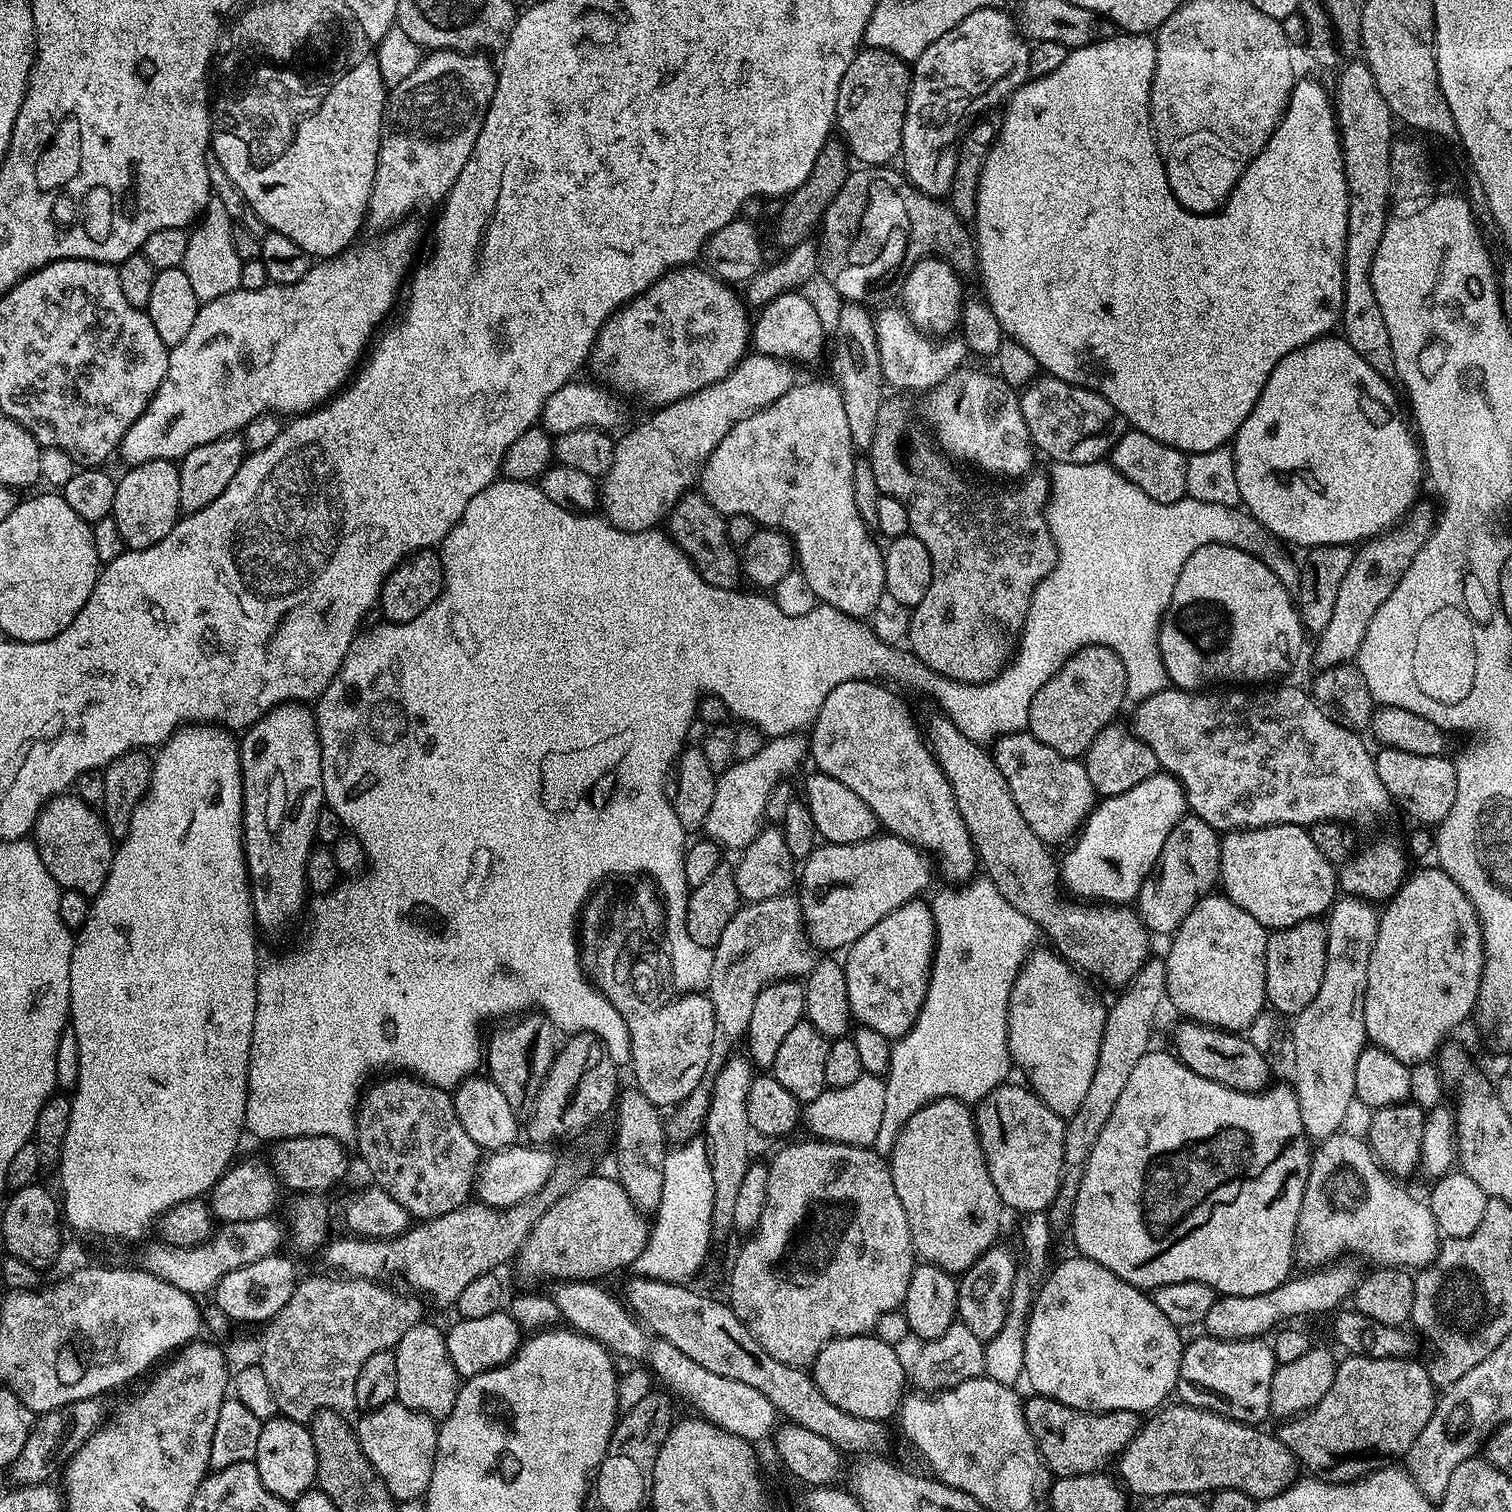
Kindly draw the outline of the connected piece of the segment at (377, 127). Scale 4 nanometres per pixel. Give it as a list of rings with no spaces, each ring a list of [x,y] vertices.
[[[378,62],[374,64],[362,64],[347,79],[341,80],[335,92],[328,95],[328,103],[324,104],[321,113],[314,115],[314,117],[308,120],[308,123],[304,124],[296,139],[295,147],[291,148],[288,156],[284,156],[284,160],[280,160],[275,168],[268,168],[267,171],[260,172],[249,167],[249,163],[246,160],[244,144],[241,144],[240,139],[236,136],[236,132],[232,130],[230,132],[217,131],[213,135],[210,141],[210,155],[218,158],[218,163],[222,165],[222,170],[226,170],[226,178],[230,178],[230,182],[234,182],[234,186],[238,186],[242,198],[248,204],[251,212],[264,223],[265,229],[277,232],[278,234],[286,234],[286,238],[291,238],[292,241],[298,242],[298,246],[302,246],[302,250],[306,250],[306,254],[313,258],[337,256],[339,252],[353,247],[354,241],[357,239],[357,237],[355,238],[356,231],[360,227],[363,229],[366,224],[368,203],[370,202],[372,187],[374,186],[374,174],[378,166],[378,146],[380,145],[380,135],[382,134],[382,126],[384,125],[384,105],[388,103],[388,94],[389,89],[386,87],[382,74],[378,70]]]

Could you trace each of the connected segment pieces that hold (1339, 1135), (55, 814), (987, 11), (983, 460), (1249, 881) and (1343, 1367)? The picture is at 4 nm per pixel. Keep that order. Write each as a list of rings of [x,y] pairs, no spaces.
[[[1335,1132],[1313,1151],[1306,1193],[1296,1223],[1295,1261],[1304,1268],[1317,1268],[1343,1257],[1340,1255],[1344,1252],[1352,1252],[1372,1260],[1371,1263],[1379,1267],[1419,1270],[1431,1264],[1440,1252],[1442,1237],[1427,1203],[1414,1198],[1381,1168],[1367,1141],[1347,1132]]]
[[[75,794],[53,796],[44,803],[34,829],[34,843],[46,870],[61,889],[78,890],[89,898],[97,896],[110,874],[114,837],[103,815]]]
[[[997,6],[974,10],[970,18],[962,18],[962,22],[958,22],[950,34],[942,34],[942,38],[938,38],[938,42],[934,42],[934,46],[926,49],[926,54],[922,54],[911,65],[912,81],[902,126],[900,156],[904,160],[902,171],[908,183],[927,196],[947,197],[954,182],[954,170],[960,161],[960,142],[968,125],[977,116],[999,109],[1030,78],[1029,41],[1020,31],[1017,21],[1013,17],[1011,20],[1002,8]]]
[[[965,366],[961,368],[960,371],[947,376],[940,384],[927,389],[925,396],[928,397],[924,400],[924,416],[922,412],[922,420],[923,423],[930,429],[931,435],[934,437],[937,445],[939,445],[939,447],[943,449],[943,451],[947,453],[953,461],[961,462],[960,460],[965,460],[968,464],[977,464],[982,471],[993,472],[996,476],[1016,476],[1015,478],[1023,478],[1033,471],[1034,465],[1032,465],[1032,452],[1034,453],[1034,445],[1030,436],[1030,430],[1026,428],[1026,422],[1022,418],[1020,397],[1017,389],[1011,388],[1011,386],[1009,386],[1009,384],[1003,380],[999,374],[993,374],[991,371],[989,372],[990,373],[979,372],[976,368]]]
[[[1267,824],[1264,828],[1241,828],[1227,833],[1220,842],[1219,883],[1223,895],[1242,906],[1250,918],[1269,930],[1289,928],[1298,922],[1323,917],[1338,896],[1337,869],[1322,858],[1318,846],[1314,846],[1314,838],[1310,838],[1303,824]]]
[[[1345,1355],[1336,1366],[1334,1382],[1322,1402],[1318,1402],[1295,1418],[1288,1418],[1278,1429],[1280,1441],[1296,1455],[1296,1463],[1305,1473],[1317,1480],[1328,1480],[1331,1484],[1349,1484],[1370,1472],[1387,1468],[1393,1463],[1392,1456],[1404,1458],[1418,1434],[1430,1422],[1438,1399],[1437,1385],[1433,1384],[1427,1367],[1407,1355],[1390,1358]]]

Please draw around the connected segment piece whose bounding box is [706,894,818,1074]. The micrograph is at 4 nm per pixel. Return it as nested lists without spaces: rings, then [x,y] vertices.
[[[785,894],[745,903],[739,908],[734,918],[726,922],[726,930],[722,930],[722,938],[718,938],[712,949],[712,957],[714,966],[710,966],[706,995],[714,1010],[714,1042],[708,1071],[715,1074],[737,1051],[736,1043],[739,1040],[741,1043],[745,1037],[754,1002],[761,990],[777,980],[807,977],[818,956],[806,935],[799,899]]]

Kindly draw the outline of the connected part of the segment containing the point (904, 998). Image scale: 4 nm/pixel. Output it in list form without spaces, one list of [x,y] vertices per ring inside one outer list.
[[[917,898],[898,906],[898,910],[886,914],[878,926],[870,926],[862,938],[847,945],[847,952],[848,957],[843,957],[842,963],[846,974],[846,994],[855,1023],[878,1031],[891,1042],[899,1040],[911,1030],[922,1010],[932,973],[932,957],[936,954],[936,919],[932,917],[931,903],[927,899]]]

